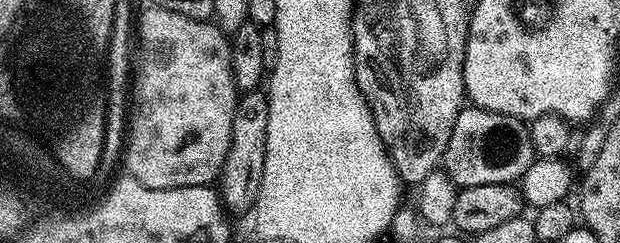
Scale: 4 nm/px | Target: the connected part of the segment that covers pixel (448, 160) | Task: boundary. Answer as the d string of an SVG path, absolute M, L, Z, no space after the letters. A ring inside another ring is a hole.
M465 105L454 121L454 133L450 133L450 141L446 145L442 170L452 178L457 188L515 184L534 158L528 128L529 124L523 119Z

